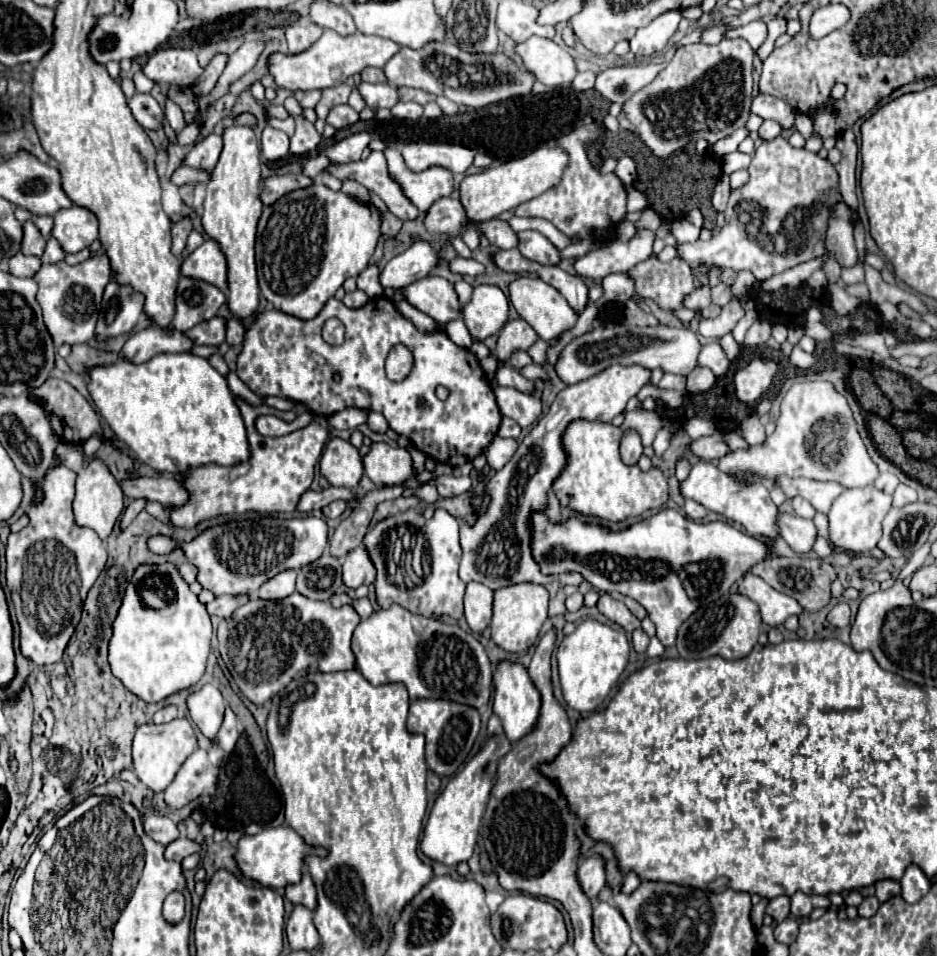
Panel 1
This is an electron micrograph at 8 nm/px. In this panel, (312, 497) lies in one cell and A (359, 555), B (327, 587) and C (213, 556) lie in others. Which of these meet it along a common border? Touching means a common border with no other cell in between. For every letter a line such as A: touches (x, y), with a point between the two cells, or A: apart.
A: apart
B: apart
C: touches (308, 514)

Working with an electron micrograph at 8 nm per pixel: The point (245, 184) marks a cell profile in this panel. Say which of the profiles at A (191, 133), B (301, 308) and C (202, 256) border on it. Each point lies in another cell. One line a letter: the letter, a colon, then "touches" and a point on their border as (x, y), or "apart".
A: apart
B: touches (254, 253)
C: touches (226, 260)

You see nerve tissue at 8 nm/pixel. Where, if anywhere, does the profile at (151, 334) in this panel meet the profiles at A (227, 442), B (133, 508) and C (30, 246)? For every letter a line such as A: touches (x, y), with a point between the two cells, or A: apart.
A: touches (152, 357)
B: apart
C: apart

